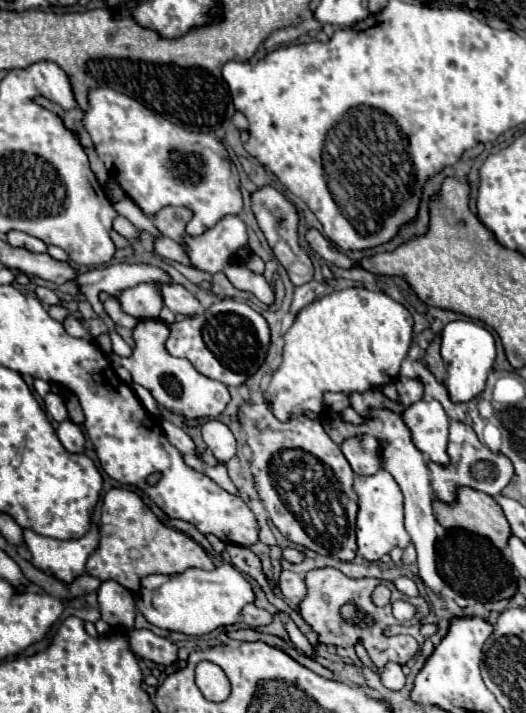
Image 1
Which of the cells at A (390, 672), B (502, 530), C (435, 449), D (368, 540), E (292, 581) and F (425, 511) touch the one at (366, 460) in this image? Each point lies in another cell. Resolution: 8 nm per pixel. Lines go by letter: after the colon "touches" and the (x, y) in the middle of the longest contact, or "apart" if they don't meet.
A: apart
B: apart
C: apart
D: touches (368, 475)
E: apart
F: touches (374, 438)

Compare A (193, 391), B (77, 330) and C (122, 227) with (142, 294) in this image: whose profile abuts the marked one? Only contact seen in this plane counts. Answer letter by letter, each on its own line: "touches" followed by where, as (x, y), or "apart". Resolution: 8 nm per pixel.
A: touches (147, 318)
B: apart
C: apart

